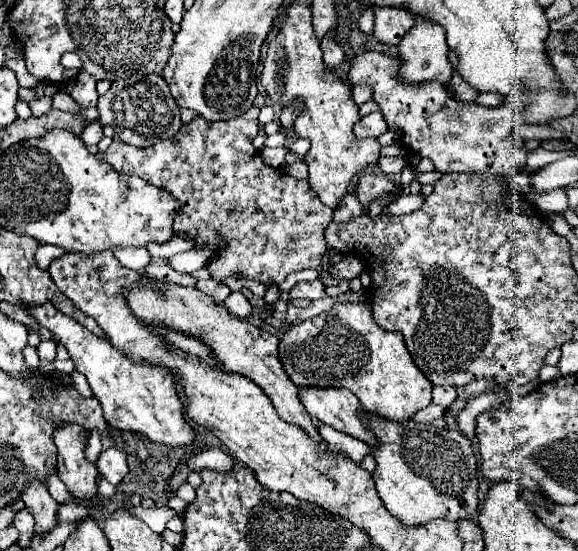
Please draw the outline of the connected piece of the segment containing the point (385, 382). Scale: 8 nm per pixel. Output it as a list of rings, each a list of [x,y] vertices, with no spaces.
[[[340,303],[332,311],[322,313],[314,319],[302,321],[292,325],[286,335],[280,341],[280,361],[284,365],[284,371],[294,381],[294,385],[324,385],[324,387],[346,387],[350,389],[362,407],[370,413],[378,413],[386,419],[394,421],[406,421],[416,411],[428,407],[432,403],[432,383],[426,379],[422,371],[414,365],[408,349],[404,347],[402,333],[390,333],[382,329],[374,317],[372,309],[366,303]]]

